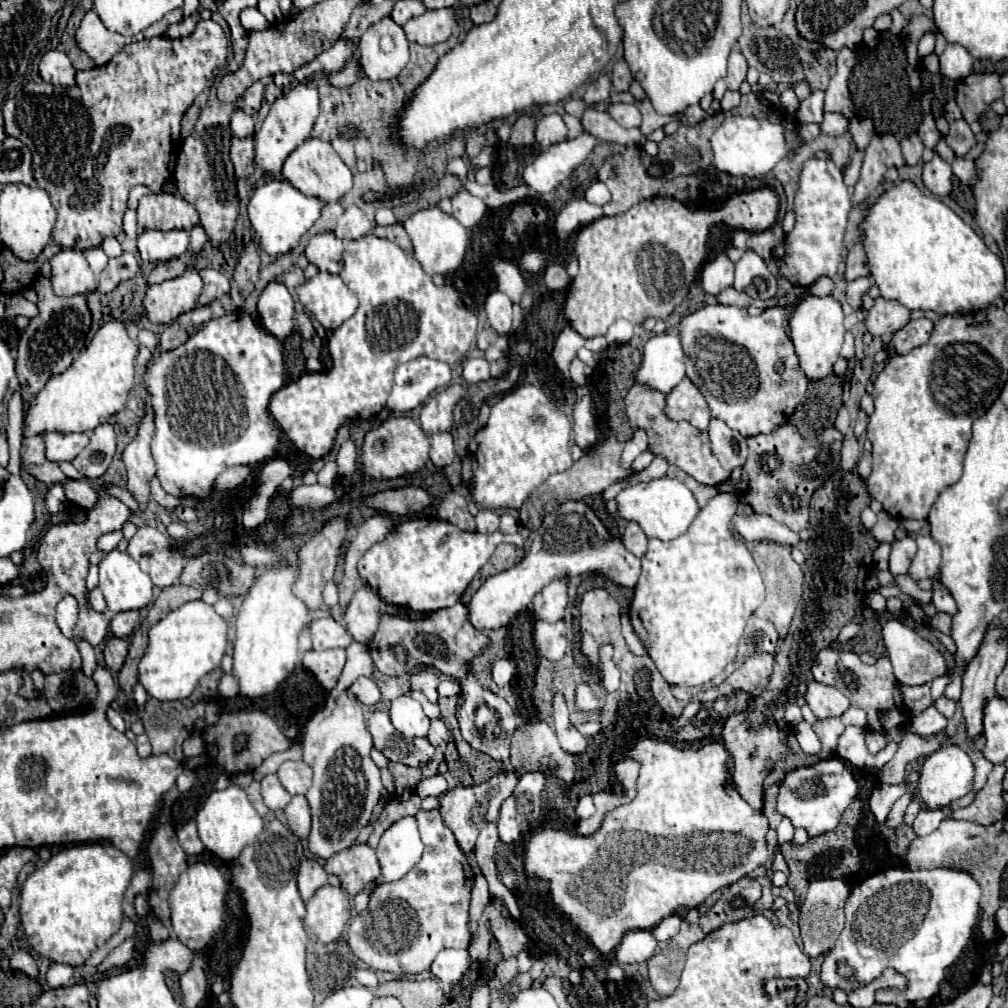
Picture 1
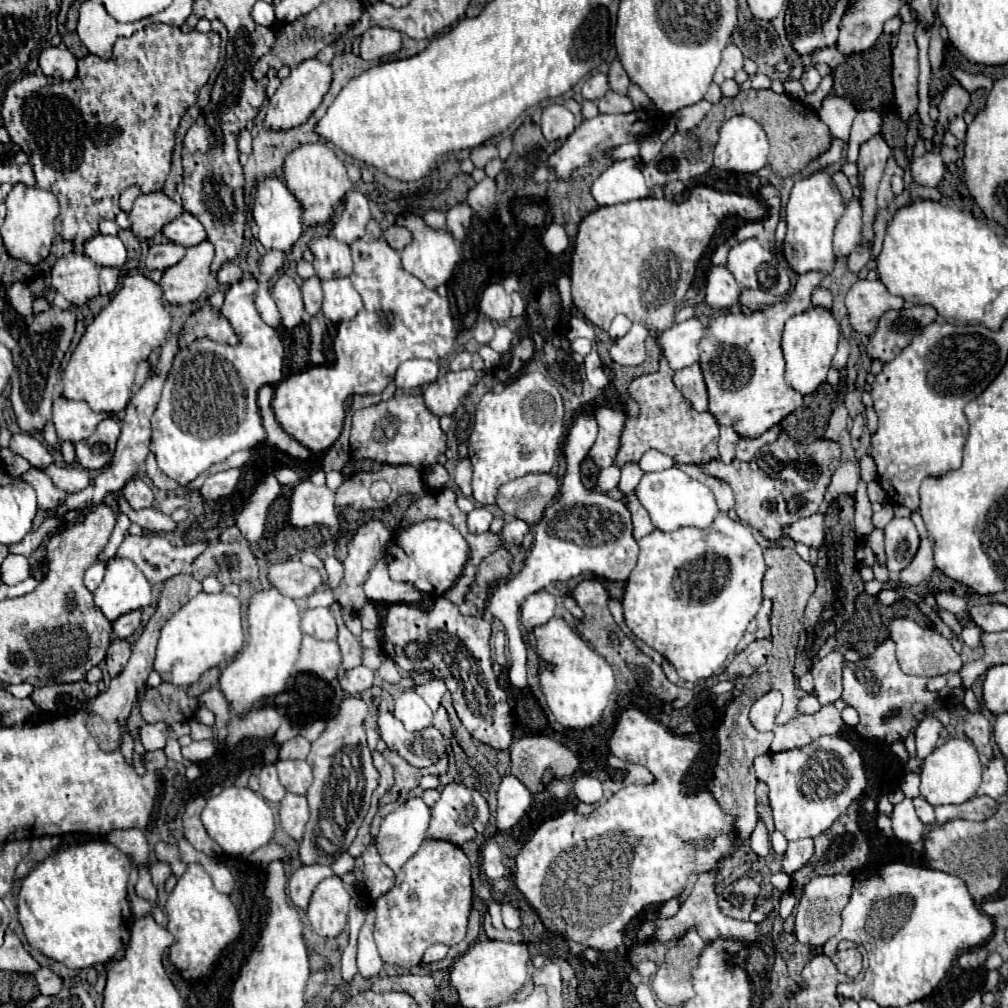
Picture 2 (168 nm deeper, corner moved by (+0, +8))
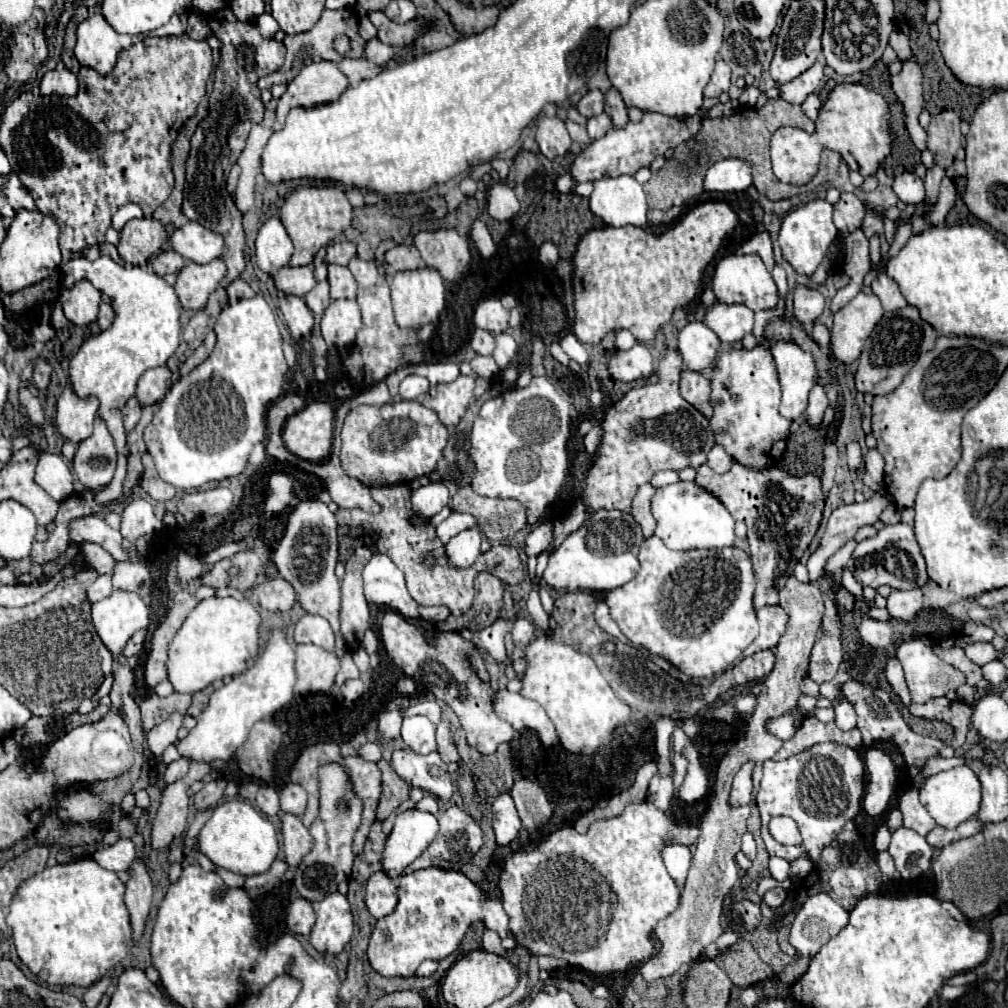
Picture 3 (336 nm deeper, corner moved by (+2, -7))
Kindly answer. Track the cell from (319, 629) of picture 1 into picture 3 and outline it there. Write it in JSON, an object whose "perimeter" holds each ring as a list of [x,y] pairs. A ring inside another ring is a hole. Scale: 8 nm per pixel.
{"perimeter":[[[304,614],[296,622],[294,642],[298,642],[298,644],[316,644],[316,646],[332,652],[336,636],[334,636],[334,630],[332,630],[332,626],[326,618]]]}

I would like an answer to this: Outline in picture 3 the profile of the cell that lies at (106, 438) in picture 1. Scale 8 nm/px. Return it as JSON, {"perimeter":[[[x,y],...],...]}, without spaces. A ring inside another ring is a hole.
{"perimeter":[[[102,418],[94,422],[94,432],[78,444],[74,454],[74,472],[88,490],[108,486],[116,470],[116,448],[112,434]]]}

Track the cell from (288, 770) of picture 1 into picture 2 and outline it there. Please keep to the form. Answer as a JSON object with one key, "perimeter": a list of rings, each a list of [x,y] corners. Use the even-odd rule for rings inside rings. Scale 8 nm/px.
{"perimeter":[[[278,761],[278,777],[280,783],[290,791],[304,795],[312,785],[312,767],[306,761]]]}

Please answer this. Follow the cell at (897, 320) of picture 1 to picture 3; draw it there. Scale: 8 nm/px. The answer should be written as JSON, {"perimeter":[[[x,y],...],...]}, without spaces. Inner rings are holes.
{"perimeter":[[[856,294],[844,308],[834,314],[830,328],[830,352],[834,360],[852,364],[858,360],[866,338],[882,318],[884,308],[874,294]]]}

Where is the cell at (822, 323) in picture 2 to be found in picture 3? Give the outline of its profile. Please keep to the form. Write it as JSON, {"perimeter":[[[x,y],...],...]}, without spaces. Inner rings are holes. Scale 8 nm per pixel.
{"perimeter":[[[778,340],[770,348],[770,352],[774,358],[782,390],[780,416],[788,420],[798,420],[806,410],[810,390],[816,386],[814,360],[796,344],[784,340]]]}

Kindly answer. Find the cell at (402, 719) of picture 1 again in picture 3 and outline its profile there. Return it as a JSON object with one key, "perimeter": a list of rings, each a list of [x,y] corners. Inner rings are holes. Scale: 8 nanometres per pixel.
{"perimeter":[[[426,716],[404,718],[402,740],[410,750],[414,750],[418,754],[430,754],[436,750],[434,732],[436,732],[434,724]]]}

